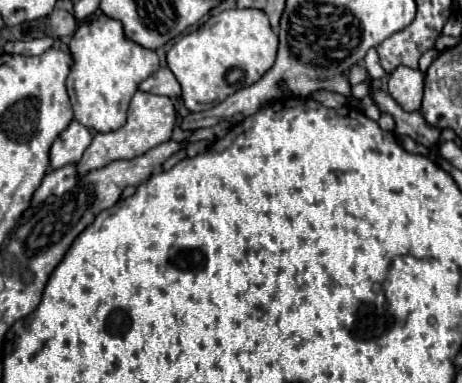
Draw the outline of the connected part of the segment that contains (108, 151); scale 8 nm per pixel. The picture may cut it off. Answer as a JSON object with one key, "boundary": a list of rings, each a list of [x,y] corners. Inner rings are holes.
{"boundary":[[[137,90],[133,94],[133,100],[129,104],[129,116],[125,126],[113,132],[97,132],[93,136],[91,146],[85,150],[81,162],[77,164],[79,174],[87,174],[89,170],[97,170],[101,166],[107,166],[113,160],[121,158],[135,158],[151,150],[153,146],[159,146],[161,142],[167,142],[173,134],[175,128],[175,107],[173,102],[167,96],[155,96]]]}

